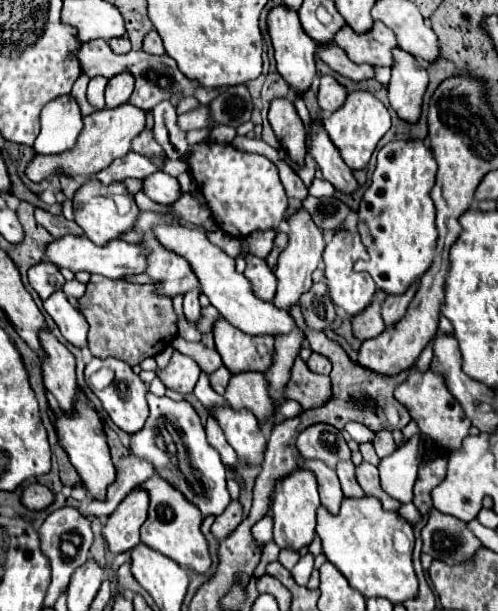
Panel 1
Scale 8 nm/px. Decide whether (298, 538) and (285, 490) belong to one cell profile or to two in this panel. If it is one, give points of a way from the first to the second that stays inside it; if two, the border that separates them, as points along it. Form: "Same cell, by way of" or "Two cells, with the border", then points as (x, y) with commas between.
Same cell, by way of (298, 514)

